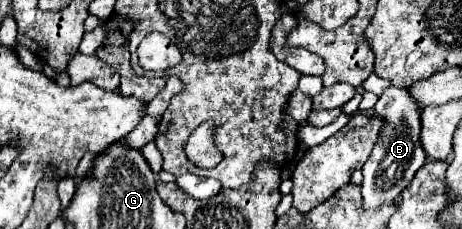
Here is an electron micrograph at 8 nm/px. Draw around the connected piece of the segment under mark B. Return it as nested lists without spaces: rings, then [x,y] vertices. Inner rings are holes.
[[[387,88],[377,104],[375,114],[383,120],[383,128],[379,132],[379,140],[363,166],[363,202],[367,210],[377,210],[377,206],[395,202],[395,198],[405,190],[405,186],[413,180],[415,172],[425,164],[427,156],[421,146],[421,110],[417,102],[411,98],[409,90],[403,88]]]

